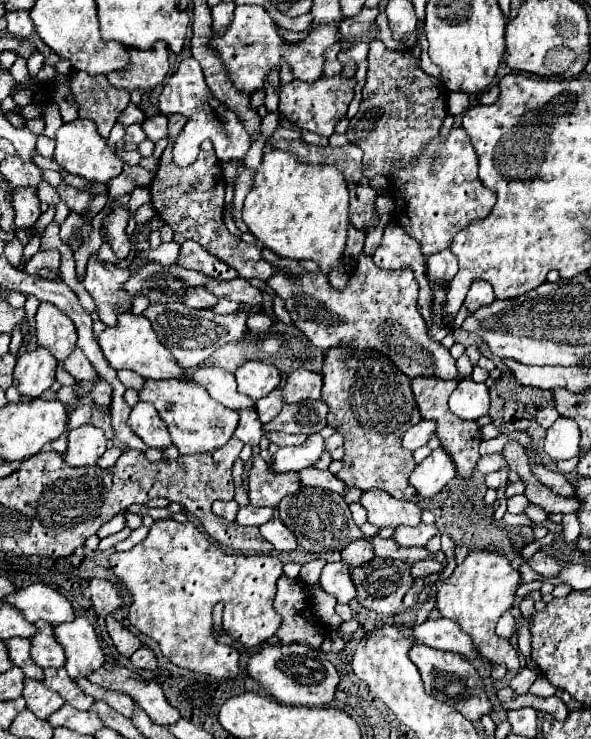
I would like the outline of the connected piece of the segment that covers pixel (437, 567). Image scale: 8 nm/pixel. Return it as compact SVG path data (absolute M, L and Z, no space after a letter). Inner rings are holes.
M419 560L411 566L411 576L419 578L423 574L435 574L435 572L441 572L441 570L443 570L443 564L439 564L437 560Z

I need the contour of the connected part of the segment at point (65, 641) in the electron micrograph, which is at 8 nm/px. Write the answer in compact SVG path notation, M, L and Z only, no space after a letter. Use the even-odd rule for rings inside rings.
M75 616L71 622L57 624L53 632L55 640L65 650L65 670L71 678L87 676L89 672L103 666L105 654L99 646L95 628L87 618Z

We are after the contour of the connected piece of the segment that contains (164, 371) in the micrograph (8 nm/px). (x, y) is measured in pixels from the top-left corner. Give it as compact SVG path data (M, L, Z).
M127 312L127 316L119 316L119 324L115 328L107 328L105 332L99 334L99 344L101 350L105 354L105 358L109 360L111 368L121 370L133 370L139 376L153 378L153 380L167 380L167 378L175 378L175 380L189 380L187 370L179 366L179 362L173 358L173 354L159 342L157 334L151 328L151 322L145 316L135 316L131 312Z

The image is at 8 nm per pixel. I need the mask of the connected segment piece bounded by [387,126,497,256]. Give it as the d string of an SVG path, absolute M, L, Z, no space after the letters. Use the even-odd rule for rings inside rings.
M453 128L445 138L431 138L417 156L417 162L391 170L387 180L395 188L395 224L421 244L423 256L431 256L451 246L457 232L473 220L489 216L497 194L477 178L477 154L463 128Z

